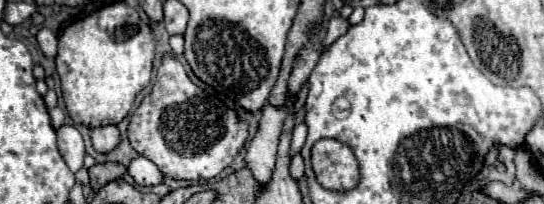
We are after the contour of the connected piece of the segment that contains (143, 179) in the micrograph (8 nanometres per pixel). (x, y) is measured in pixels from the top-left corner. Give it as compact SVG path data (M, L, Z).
M137 157L129 165L129 175L135 179L139 185L159 185L163 181L161 171L145 157Z

